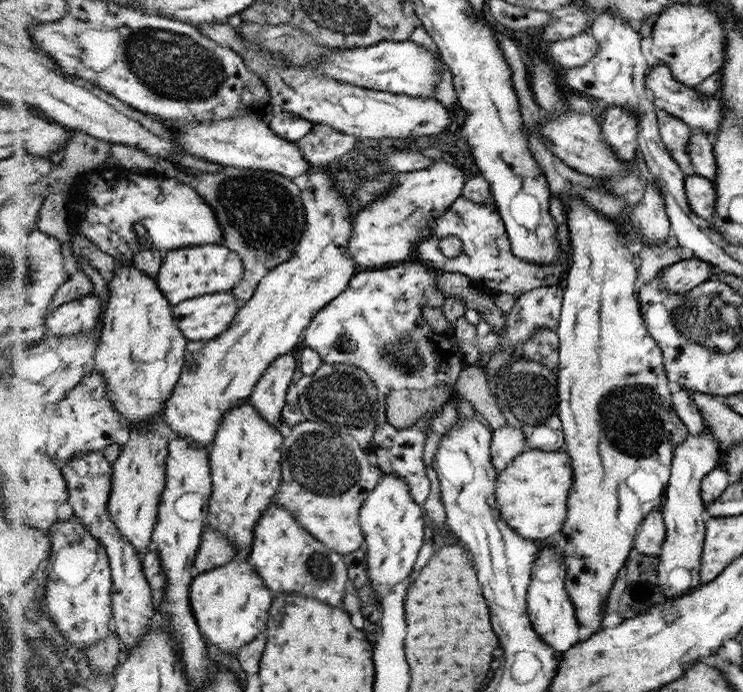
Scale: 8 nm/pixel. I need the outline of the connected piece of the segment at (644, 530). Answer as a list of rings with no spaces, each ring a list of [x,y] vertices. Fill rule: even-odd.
[[[656,508],[641,522],[633,548],[640,554],[658,556],[665,544],[666,533],[664,514],[660,508]]]

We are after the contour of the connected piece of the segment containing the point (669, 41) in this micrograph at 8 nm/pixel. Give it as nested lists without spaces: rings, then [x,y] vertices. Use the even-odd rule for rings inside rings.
[[[668,4],[655,18],[651,36],[651,54],[670,68],[674,78],[684,86],[695,88],[726,62],[725,23],[706,4]]]

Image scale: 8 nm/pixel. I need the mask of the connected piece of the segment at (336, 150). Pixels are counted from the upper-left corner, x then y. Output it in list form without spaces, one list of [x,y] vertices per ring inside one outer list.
[[[313,123],[312,132],[296,143],[308,162],[325,168],[330,163],[339,162],[342,156],[354,152],[353,148],[360,141],[326,124]]]

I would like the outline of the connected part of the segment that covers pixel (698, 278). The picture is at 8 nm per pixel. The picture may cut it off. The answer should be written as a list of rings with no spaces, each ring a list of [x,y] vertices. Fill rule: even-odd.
[[[681,258],[664,269],[660,277],[659,290],[668,295],[686,295],[702,282],[708,280],[712,266],[706,260]]]

